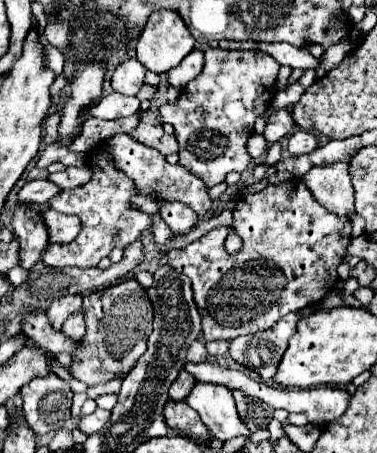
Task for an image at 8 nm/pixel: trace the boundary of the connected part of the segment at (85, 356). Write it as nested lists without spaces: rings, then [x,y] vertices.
[[[130,278],[130,280],[124,280],[116,286],[110,286],[110,288],[104,288],[104,290],[98,290],[98,292],[92,292],[88,296],[84,296],[84,304],[82,304],[82,312],[86,316],[86,336],[84,336],[84,348],[78,350],[78,354],[74,354],[74,362],[72,362],[72,368],[70,368],[70,374],[88,384],[88,370],[90,370],[90,386],[94,384],[100,384],[100,382],[106,382],[110,378],[116,378],[116,376],[126,376],[134,362],[140,358],[138,352],[132,352],[128,348],[144,348],[146,352],[146,342],[148,342],[148,336],[150,336],[150,330],[152,330],[152,320],[154,320],[154,310],[152,310],[152,304],[146,296],[146,290],[138,284],[136,278]]]

